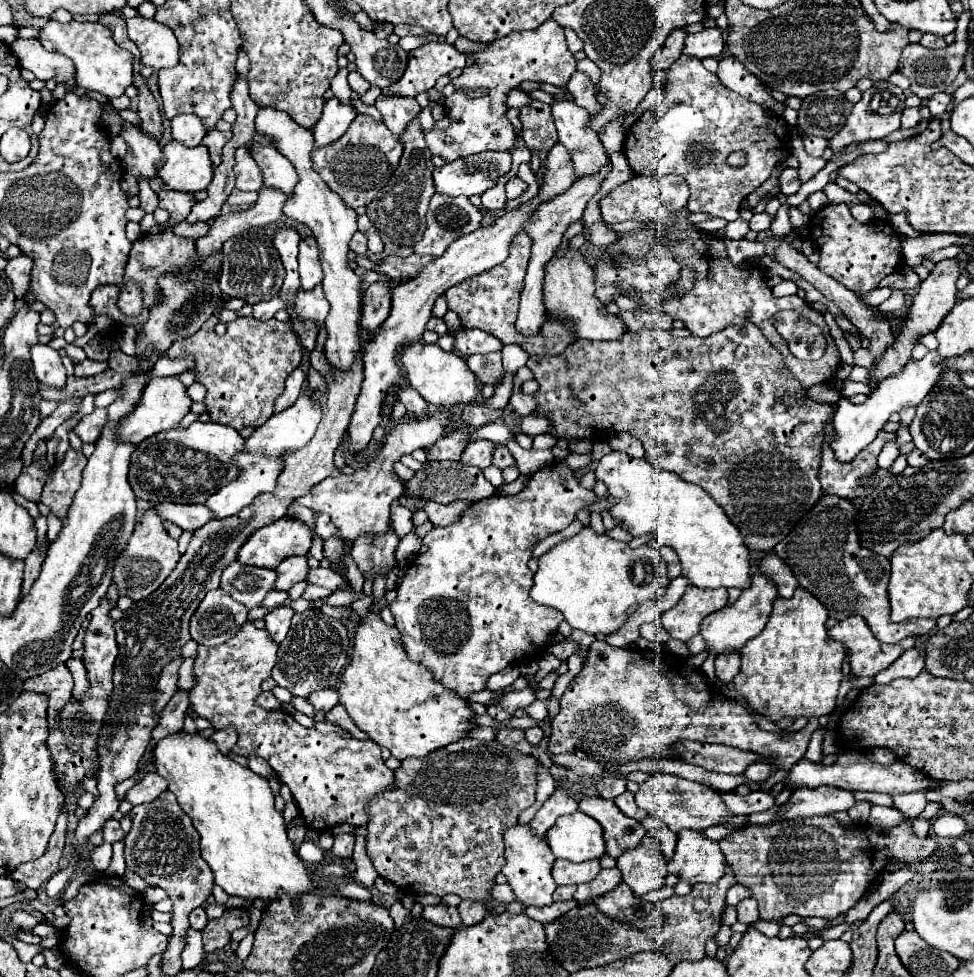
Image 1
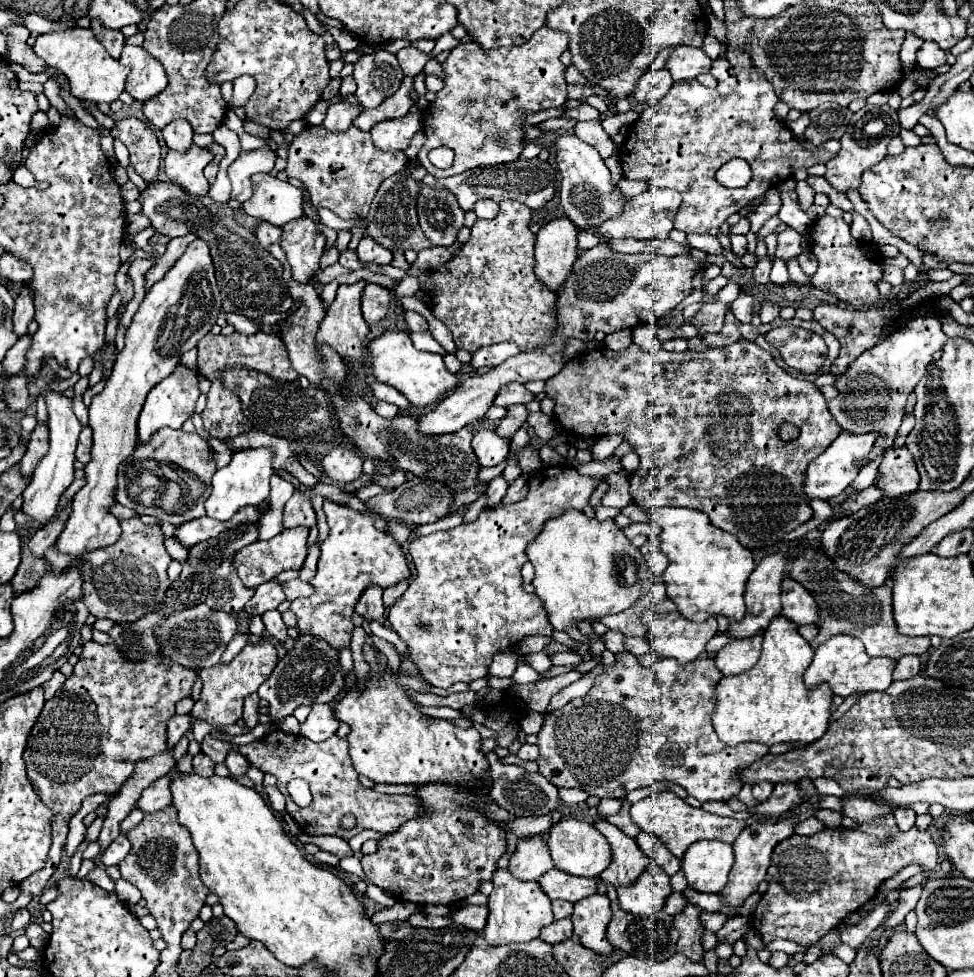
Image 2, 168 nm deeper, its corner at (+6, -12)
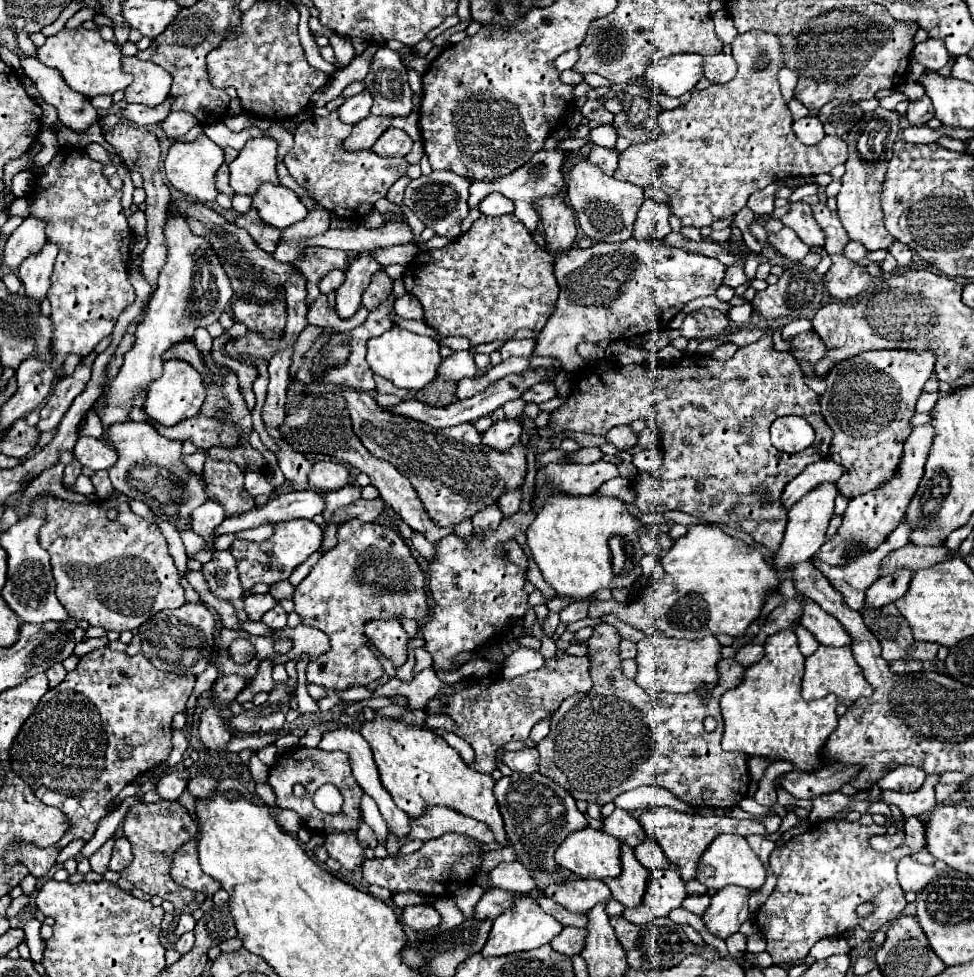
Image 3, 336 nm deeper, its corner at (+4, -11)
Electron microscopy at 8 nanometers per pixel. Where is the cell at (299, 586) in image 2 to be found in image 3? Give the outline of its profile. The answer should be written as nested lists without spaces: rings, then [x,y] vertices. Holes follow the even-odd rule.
[[[285,579],[285,581],[279,581],[279,583],[275,583],[275,585],[271,585],[271,591],[269,591],[271,595],[275,595],[275,599],[291,599],[293,597],[293,593],[295,593],[295,587]]]

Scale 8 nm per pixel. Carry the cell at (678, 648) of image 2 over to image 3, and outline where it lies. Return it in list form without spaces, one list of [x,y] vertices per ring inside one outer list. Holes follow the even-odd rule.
[[[645,635],[639,643],[637,643],[637,665],[639,665],[639,673],[637,673],[637,683],[649,693],[649,695],[657,695],[659,691],[667,691],[667,693],[689,693],[689,691],[697,691],[701,687],[711,687],[717,683],[719,675],[717,675],[717,661],[721,659],[721,645],[715,639],[715,635],[705,635],[703,639],[681,639],[677,641],[677,637],[665,637],[665,635]]]

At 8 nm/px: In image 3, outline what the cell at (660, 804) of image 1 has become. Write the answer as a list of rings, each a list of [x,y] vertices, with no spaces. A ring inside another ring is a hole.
[[[651,807],[641,815],[641,827],[645,829],[647,837],[653,837],[659,841],[663,847],[667,859],[681,869],[681,879],[689,881],[695,877],[695,867],[699,855],[707,849],[707,845],[719,835],[719,833],[735,833],[735,835],[765,835],[765,827],[759,821],[751,819],[731,819],[731,817],[719,817],[719,815],[691,815],[691,813],[681,813],[671,807]]]

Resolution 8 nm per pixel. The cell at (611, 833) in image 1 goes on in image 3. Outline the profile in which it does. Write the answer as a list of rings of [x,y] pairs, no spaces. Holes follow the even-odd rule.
[[[621,843],[621,875],[607,877],[603,883],[611,889],[613,897],[623,903],[623,907],[637,907],[641,903],[649,875],[651,871],[647,871],[647,867],[637,861],[633,849]]]

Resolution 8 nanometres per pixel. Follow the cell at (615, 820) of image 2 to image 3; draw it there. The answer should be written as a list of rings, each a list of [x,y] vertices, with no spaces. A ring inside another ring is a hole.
[[[615,809],[605,821],[603,821],[603,831],[617,837],[619,841],[635,847],[639,845],[647,835],[641,829],[639,821],[635,817],[631,817],[629,811],[623,809]]]

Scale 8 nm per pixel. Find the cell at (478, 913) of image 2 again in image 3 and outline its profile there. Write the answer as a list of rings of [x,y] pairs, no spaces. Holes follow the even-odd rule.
[[[487,889],[485,895],[481,897],[481,901],[475,907],[475,919],[481,919],[481,921],[495,919],[509,905],[511,905],[511,901],[509,901],[507,891],[503,891],[503,889]]]

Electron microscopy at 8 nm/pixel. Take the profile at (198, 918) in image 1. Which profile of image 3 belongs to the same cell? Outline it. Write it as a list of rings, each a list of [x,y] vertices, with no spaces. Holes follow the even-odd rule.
[[[185,933],[185,935],[181,935],[177,941],[173,941],[173,945],[175,945],[175,949],[177,949],[179,953],[189,953],[191,947],[193,947],[193,941],[195,941],[193,933]]]

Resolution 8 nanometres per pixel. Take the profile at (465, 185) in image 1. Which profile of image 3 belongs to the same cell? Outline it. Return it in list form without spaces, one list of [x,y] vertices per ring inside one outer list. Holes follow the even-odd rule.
[[[551,149],[551,151],[537,151],[523,167],[515,169],[513,173],[509,175],[503,175],[503,177],[497,177],[493,181],[479,181],[479,179],[473,179],[469,187],[469,201],[467,201],[470,209],[477,208],[479,201],[484,197],[487,197],[489,193],[503,193],[505,197],[513,199],[513,205],[515,205],[515,215],[529,227],[529,231],[533,233],[537,229],[537,223],[539,223],[539,213],[537,209],[533,207],[533,203],[539,199],[539,197],[553,197],[553,195],[559,195],[561,187],[563,187],[563,175],[561,175],[561,165],[563,165],[563,157],[565,153],[561,149]]]

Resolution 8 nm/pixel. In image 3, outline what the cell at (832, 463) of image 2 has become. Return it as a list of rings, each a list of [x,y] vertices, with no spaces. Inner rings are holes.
[[[829,457],[819,459],[817,463],[811,463],[801,475],[797,475],[785,487],[785,491],[783,491],[783,503],[787,503],[787,507],[795,505],[803,495],[813,491],[821,483],[835,485],[843,473],[845,473],[845,469],[841,465],[837,465],[833,459],[829,459]]]

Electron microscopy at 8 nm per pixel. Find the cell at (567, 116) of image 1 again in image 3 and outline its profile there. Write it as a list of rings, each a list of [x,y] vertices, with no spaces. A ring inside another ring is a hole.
[[[579,157],[579,163],[569,171],[567,197],[583,233],[593,241],[607,241],[607,243],[631,237],[635,215],[643,203],[643,191],[637,185],[627,181],[615,181],[613,177],[605,175],[599,165],[593,165],[589,159],[583,157]]]

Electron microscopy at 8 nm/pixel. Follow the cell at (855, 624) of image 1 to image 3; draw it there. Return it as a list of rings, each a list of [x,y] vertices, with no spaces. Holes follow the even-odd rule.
[[[819,645],[819,649],[807,657],[805,661],[805,675],[803,675],[803,699],[811,701],[811,699],[821,699],[829,693],[835,693],[839,699],[845,701],[855,701],[859,697],[869,697],[873,693],[873,687],[867,683],[867,679],[863,677],[861,667],[855,663],[851,647],[825,647]]]

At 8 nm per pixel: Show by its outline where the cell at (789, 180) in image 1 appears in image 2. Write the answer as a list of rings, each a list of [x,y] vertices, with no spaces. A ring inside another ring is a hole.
[[[781,192],[781,198],[783,198],[783,206],[779,210],[779,218],[783,224],[787,224],[789,228],[797,230],[799,234],[807,236],[811,232],[811,226],[813,226],[813,220],[799,208],[799,202],[797,202],[797,192]]]

